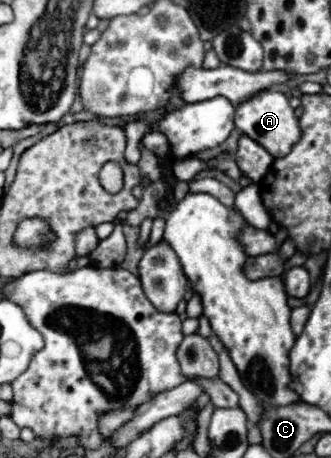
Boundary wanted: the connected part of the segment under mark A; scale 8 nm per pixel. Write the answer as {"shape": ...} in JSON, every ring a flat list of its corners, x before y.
{"shape":[[265,89,265,93,257,93,253,101,245,101,245,105,237,105,235,127,241,133,247,133,247,137,257,141,261,147,265,147,275,159,287,155,293,143,297,143,301,137,299,121,289,105,289,99,281,91,273,91,273,89]]}

